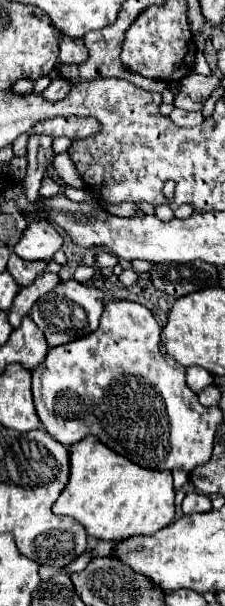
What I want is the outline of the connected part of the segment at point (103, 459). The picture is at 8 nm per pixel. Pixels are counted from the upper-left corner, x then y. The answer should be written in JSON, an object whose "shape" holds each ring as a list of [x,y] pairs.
{"shape":[[[94,439],[70,449],[70,481],[52,511],[76,519],[88,535],[102,541],[120,541],[132,535],[154,535],[174,519],[174,487],[168,471],[152,471],[114,455]]]}

